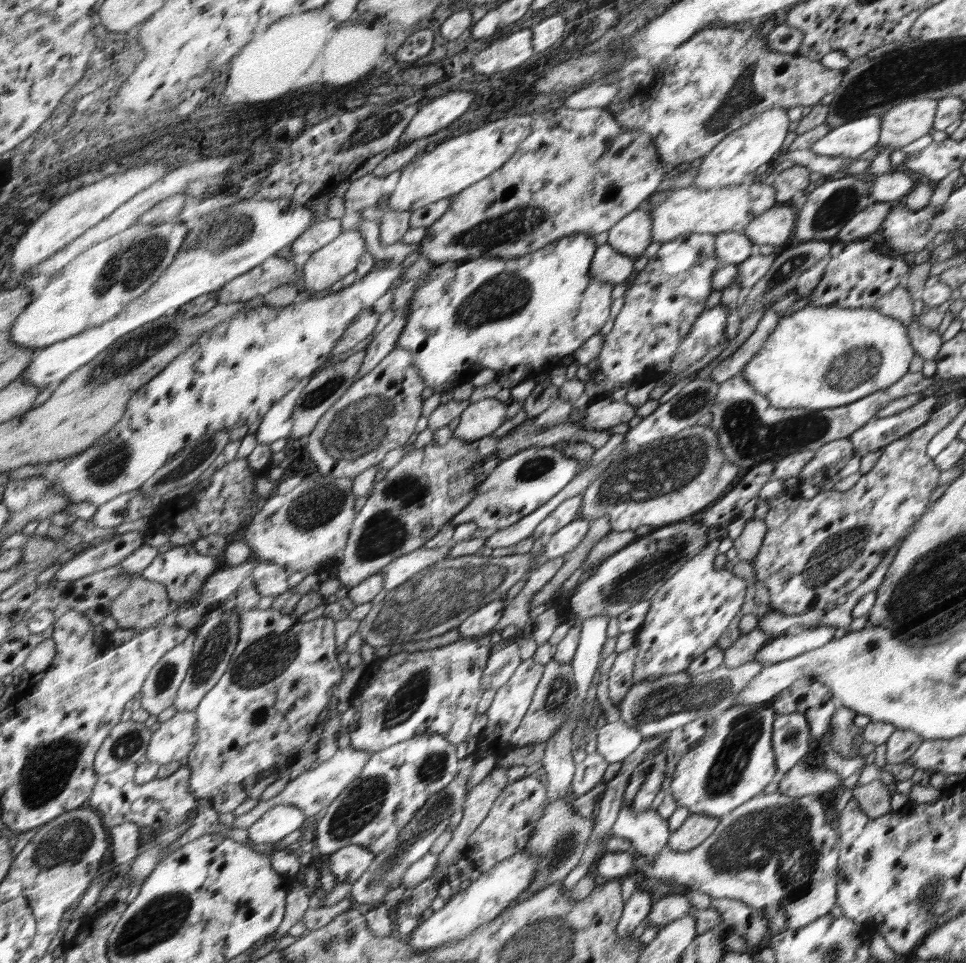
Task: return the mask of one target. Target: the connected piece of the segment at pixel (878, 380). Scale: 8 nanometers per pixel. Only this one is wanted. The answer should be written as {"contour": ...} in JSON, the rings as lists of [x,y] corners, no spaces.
{"contour":[[[807,305],[780,320],[780,324],[766,338],[764,346],[742,374],[756,391],[768,397],[771,405],[783,409],[809,408],[826,412],[826,408],[844,407],[874,392],[892,387],[905,375],[909,375],[910,368],[914,368],[914,356],[918,356],[918,351],[912,345],[909,325],[904,321],[885,316],[876,309]]]}

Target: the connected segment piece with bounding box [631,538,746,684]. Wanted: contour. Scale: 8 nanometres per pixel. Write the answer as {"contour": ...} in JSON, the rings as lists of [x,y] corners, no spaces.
{"contour":[[[711,539],[702,552],[681,567],[673,570],[673,575],[650,598],[650,610],[645,623],[640,627],[636,638],[636,658],[631,684],[642,682],[642,679],[658,679],[664,675],[688,671],[692,660],[704,654],[709,648],[716,647],[719,636],[728,623],[739,614],[746,594],[746,581],[727,569],[716,572],[712,568],[716,556],[717,539]]]}

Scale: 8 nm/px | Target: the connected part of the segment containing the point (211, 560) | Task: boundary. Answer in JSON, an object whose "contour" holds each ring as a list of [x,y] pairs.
{"contour":[[[185,545],[174,547],[170,551],[160,554],[142,574],[148,580],[165,584],[174,607],[179,605],[178,608],[183,609],[200,605],[198,602],[200,602],[200,594],[202,594],[204,584],[208,582],[210,576],[221,571],[225,565],[218,560],[218,557],[202,554],[194,545]]]}

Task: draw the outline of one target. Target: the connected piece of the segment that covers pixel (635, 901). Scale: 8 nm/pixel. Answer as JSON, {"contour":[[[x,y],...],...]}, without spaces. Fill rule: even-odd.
{"contour":[[[637,887],[630,898],[626,900],[625,911],[622,912],[620,926],[617,927],[617,935],[619,937],[632,935],[636,926],[646,919],[654,904],[652,892]]]}

